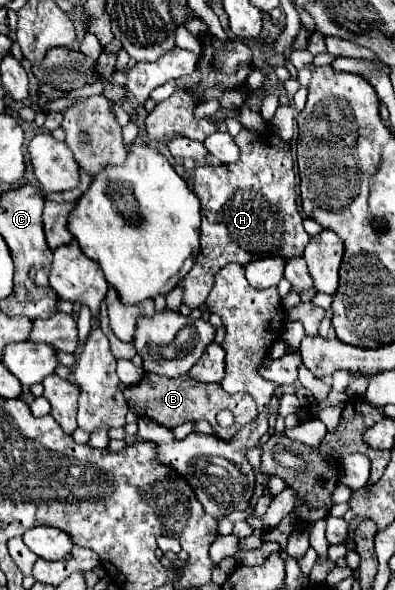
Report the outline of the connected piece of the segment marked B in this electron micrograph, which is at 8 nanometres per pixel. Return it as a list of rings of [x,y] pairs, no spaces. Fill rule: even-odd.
[[[144,373],[140,383],[124,389],[124,397],[130,405],[130,411],[134,411],[138,417],[148,417],[148,419],[152,419],[168,429],[174,429],[186,421],[206,419],[216,429],[218,437],[222,437],[222,439],[232,439],[232,435],[238,431],[238,427],[250,423],[258,415],[256,403],[250,395],[246,395],[246,393],[230,395],[218,383],[198,383],[198,381],[190,379],[188,375],[180,375],[180,377],[170,379],[170,377],[162,377],[162,375],[154,375],[154,373]],[[222,409],[228,409],[234,413],[232,427],[218,425],[216,415]]]

